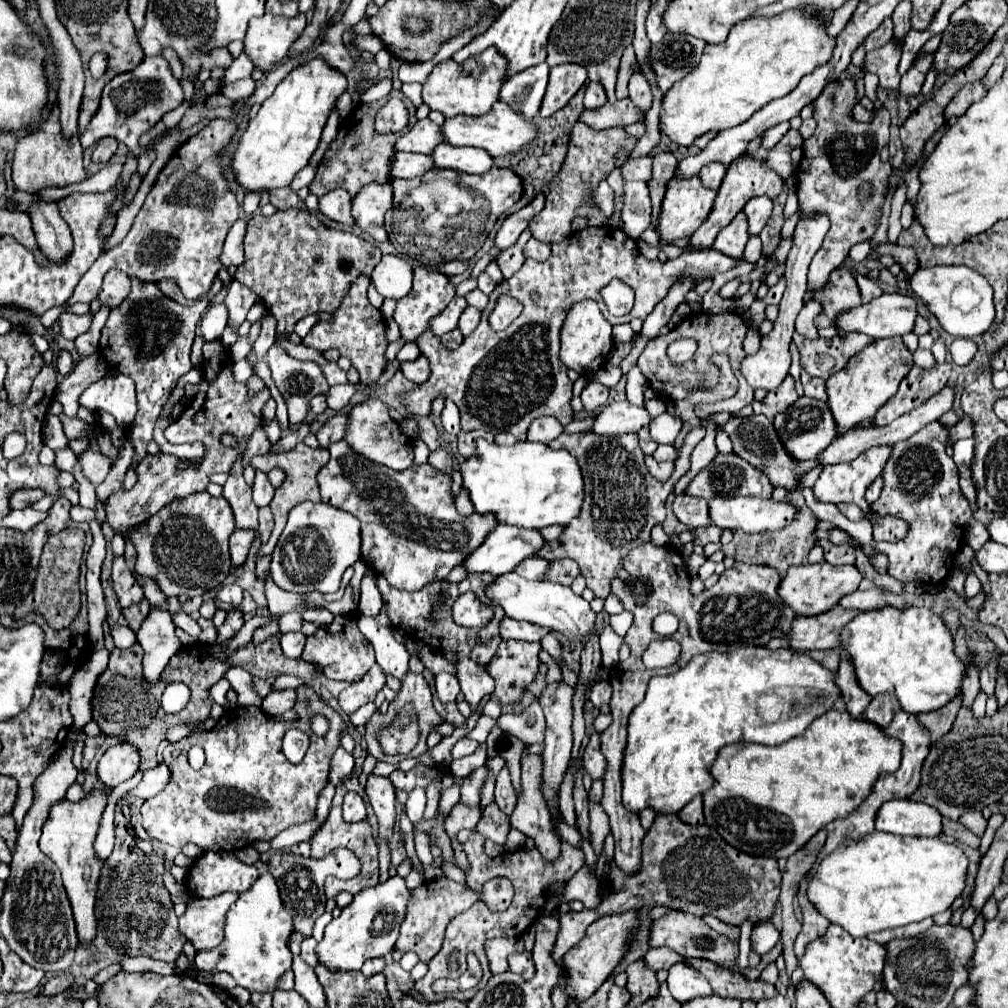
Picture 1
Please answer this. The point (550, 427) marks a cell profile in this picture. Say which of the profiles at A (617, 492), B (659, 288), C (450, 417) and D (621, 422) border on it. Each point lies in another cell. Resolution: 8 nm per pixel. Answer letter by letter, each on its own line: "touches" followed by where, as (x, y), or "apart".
A: touches (555, 437)
B: touches (542, 416)
C: apart
D: apart

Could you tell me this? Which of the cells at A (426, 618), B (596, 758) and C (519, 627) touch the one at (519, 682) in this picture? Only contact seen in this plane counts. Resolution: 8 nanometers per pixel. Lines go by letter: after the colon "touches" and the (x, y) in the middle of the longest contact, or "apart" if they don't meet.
A: touches (495, 653)
B: apart
C: touches (521, 640)

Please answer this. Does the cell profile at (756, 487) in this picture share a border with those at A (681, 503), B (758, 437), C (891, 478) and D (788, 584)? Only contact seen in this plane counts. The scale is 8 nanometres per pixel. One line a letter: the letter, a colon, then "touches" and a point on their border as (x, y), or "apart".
A: touches (695, 496)
B: touches (755, 468)
C: apart
D: apart

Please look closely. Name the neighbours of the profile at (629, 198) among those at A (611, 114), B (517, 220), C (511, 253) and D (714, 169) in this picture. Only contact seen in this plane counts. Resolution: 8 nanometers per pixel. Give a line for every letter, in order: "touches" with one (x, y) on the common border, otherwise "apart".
A: apart
B: apart
C: apart
D: apart

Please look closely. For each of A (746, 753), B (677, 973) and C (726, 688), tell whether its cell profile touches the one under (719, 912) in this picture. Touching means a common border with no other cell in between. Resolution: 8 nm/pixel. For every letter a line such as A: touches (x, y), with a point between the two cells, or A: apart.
A: touches (735, 847)
B: apart
C: touches (666, 813)

